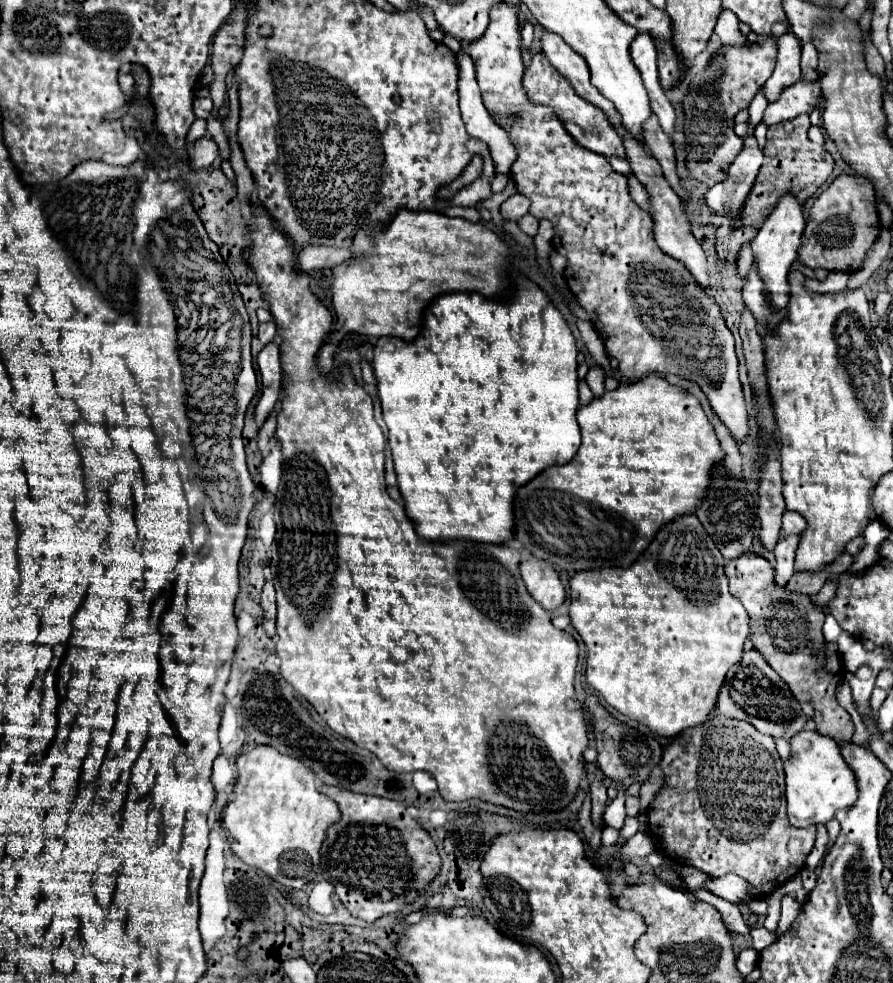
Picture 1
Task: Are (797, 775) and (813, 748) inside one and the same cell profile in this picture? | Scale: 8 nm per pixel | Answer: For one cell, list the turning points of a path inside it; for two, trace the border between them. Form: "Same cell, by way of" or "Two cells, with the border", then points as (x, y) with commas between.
Same cell, by way of (808, 762)

